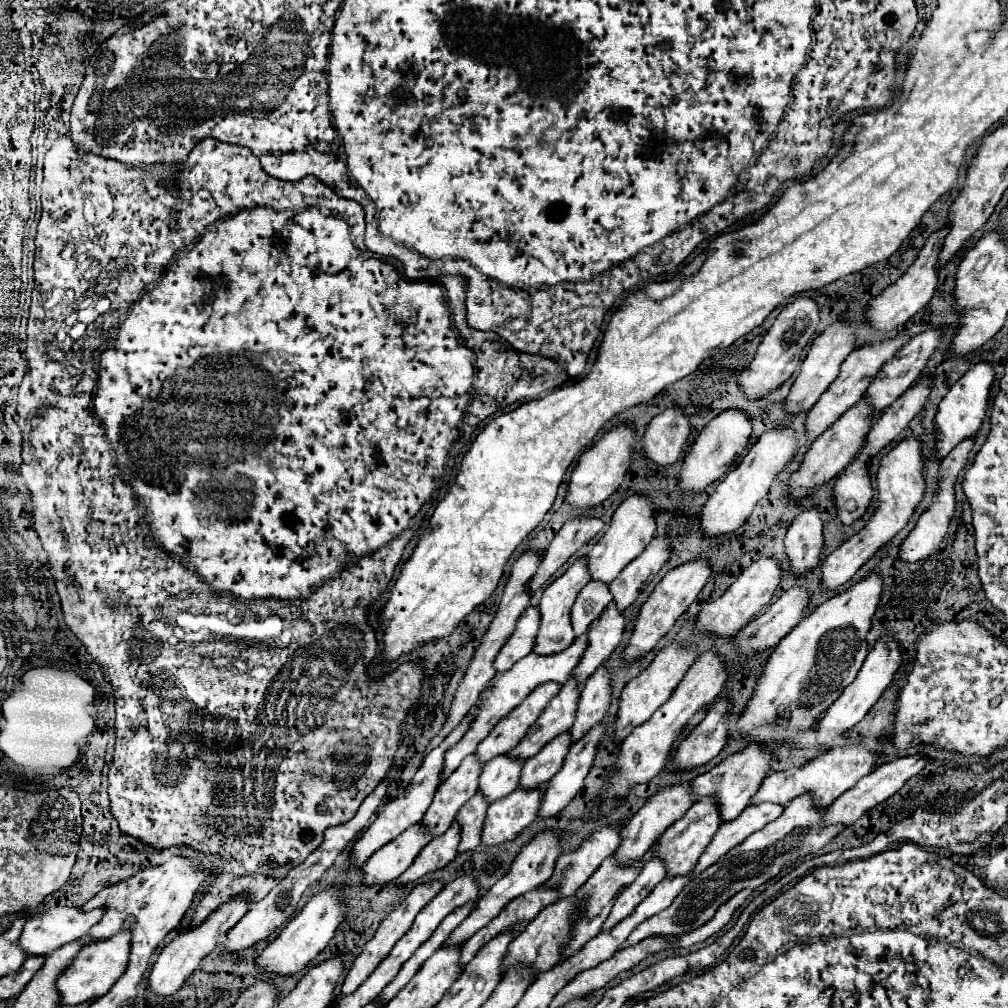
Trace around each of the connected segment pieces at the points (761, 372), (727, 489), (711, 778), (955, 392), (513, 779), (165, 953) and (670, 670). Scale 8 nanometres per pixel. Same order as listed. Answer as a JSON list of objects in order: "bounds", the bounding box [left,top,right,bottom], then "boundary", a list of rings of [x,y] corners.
[{"bounds":[737,298,819,400],"boundary":[[[797,298],[779,312],[775,324],[763,336],[755,352],[755,358],[737,376],[737,384],[747,400],[761,400],[763,396],[779,388],[795,372],[809,340],[815,334],[817,324],[819,324],[819,306],[811,298]]]},{"bounds":[699,428,795,538],"boundary":[[[777,428],[771,432],[765,432],[757,444],[745,454],[745,458],[739,462],[735,470],[731,470],[715,488],[707,504],[699,512],[699,522],[701,522],[701,532],[705,538],[715,538],[721,534],[731,534],[739,530],[747,518],[751,516],[751,510],[755,504],[767,496],[769,486],[773,478],[785,468],[785,464],[793,458],[795,454],[795,434],[791,428]]]},{"bounds":[691,746,773,822],"boundary":[[[747,746],[743,752],[733,754],[729,758],[725,758],[721,764],[717,764],[713,770],[697,776],[691,782],[691,790],[693,790],[693,802],[705,798],[705,796],[713,796],[715,802],[719,804],[719,816],[721,822],[731,822],[735,820],[743,808],[747,808],[751,796],[759,790],[759,784],[763,782],[763,778],[769,772],[769,764],[773,760],[773,754],[767,752],[767,748],[763,746]]]},{"bounds":[935,364,993,460],"boundary":[[[975,364],[965,376],[961,376],[951,390],[947,392],[947,396],[939,402],[937,414],[935,414],[935,454],[937,460],[945,458],[957,444],[961,444],[963,440],[969,440],[977,434],[977,430],[981,428],[981,422],[985,418],[987,412],[987,402],[989,402],[989,394],[991,394],[991,384],[993,384],[993,364]]]},{"bounds":[479,754,523,804],"boundary":[[[507,754],[495,756],[483,766],[483,772],[479,776],[479,794],[483,794],[487,804],[493,804],[517,788],[521,768],[523,760],[513,760]]]},{"bounds":[147,896,249,996],"boundary":[[[237,896],[231,902],[223,904],[219,910],[215,910],[203,924],[191,928],[191,930],[183,930],[179,932],[159,954],[159,958],[155,960],[151,974],[147,978],[147,986],[155,996],[173,996],[175,992],[179,992],[185,984],[185,980],[199,968],[199,962],[209,956],[217,944],[225,938],[225,934],[229,932],[229,928],[233,928],[237,924],[237,920],[247,912],[249,900],[245,896]]]},{"bounds":[615,646,693,744],"boundary":[[[667,646],[663,652],[659,652],[655,656],[655,660],[651,662],[651,666],[647,670],[643,670],[637,678],[633,678],[621,692],[621,702],[619,702],[619,710],[617,710],[617,718],[615,718],[615,744],[619,744],[625,736],[629,736],[633,732],[633,728],[641,726],[661,704],[665,704],[671,698],[671,692],[677,688],[677,684],[683,680],[685,672],[689,670],[689,666],[693,664],[693,652],[681,650],[679,646]]]}]

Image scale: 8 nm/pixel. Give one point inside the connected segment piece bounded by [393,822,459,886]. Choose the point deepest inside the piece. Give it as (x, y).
(440, 851)

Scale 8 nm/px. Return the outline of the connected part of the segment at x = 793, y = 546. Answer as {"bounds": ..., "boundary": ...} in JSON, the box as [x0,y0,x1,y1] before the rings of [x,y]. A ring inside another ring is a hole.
{"bounds":[785,508,823,578],"boundary":[[[809,508],[801,512],[785,536],[785,554],[791,564],[791,572],[799,578],[809,574],[821,562],[823,548],[823,524],[819,512]]]}

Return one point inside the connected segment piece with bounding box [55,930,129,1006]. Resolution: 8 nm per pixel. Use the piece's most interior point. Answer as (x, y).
(98, 966)

